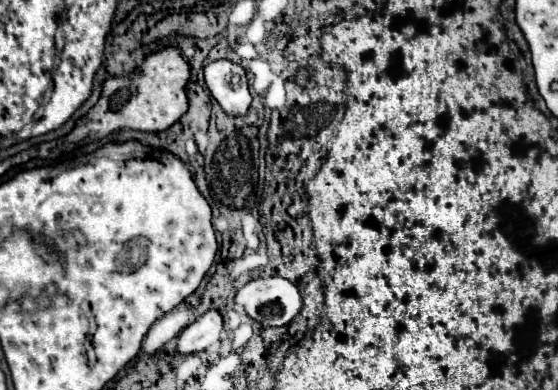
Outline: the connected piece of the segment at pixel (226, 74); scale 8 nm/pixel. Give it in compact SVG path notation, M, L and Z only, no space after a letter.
M226 59L214 61L204 67L204 81L214 101L232 117L246 115L252 97L248 91L246 71Z

